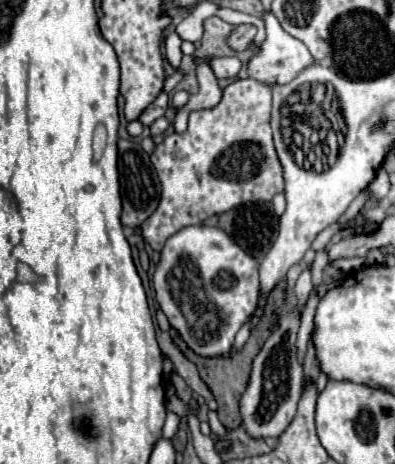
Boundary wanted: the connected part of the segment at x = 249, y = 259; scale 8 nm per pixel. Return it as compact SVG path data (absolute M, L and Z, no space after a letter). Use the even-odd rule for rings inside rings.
M188 226L176 232L160 252L160 262L156 266L152 282L158 304L168 316L170 324L180 332L184 342L200 356L220 356L232 348L236 332L256 308L260 290L258 260L244 252L226 232L208 226Z

